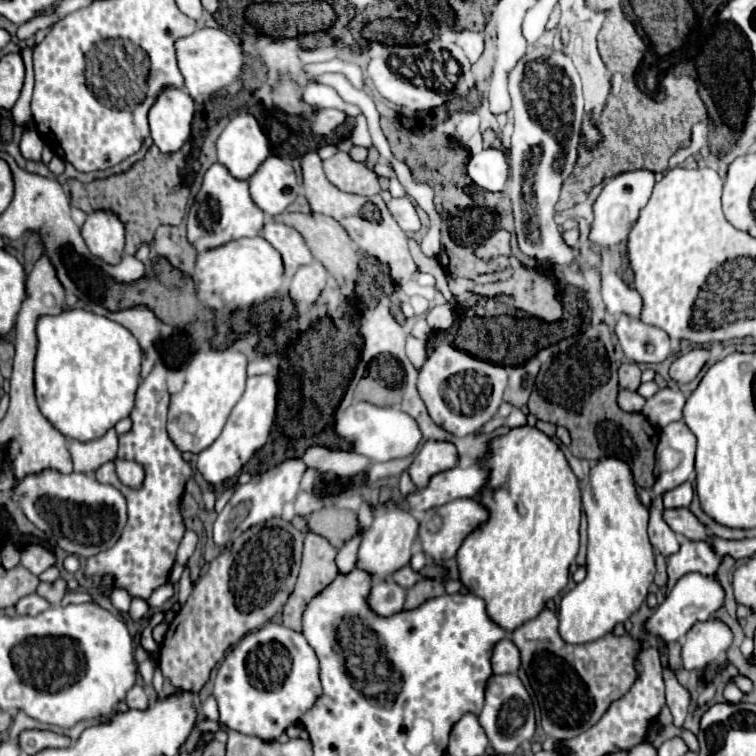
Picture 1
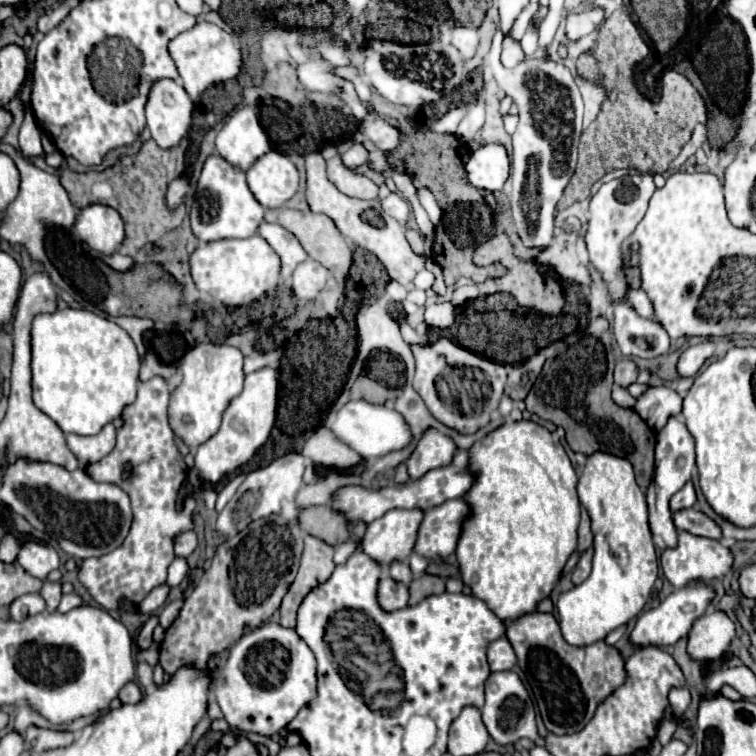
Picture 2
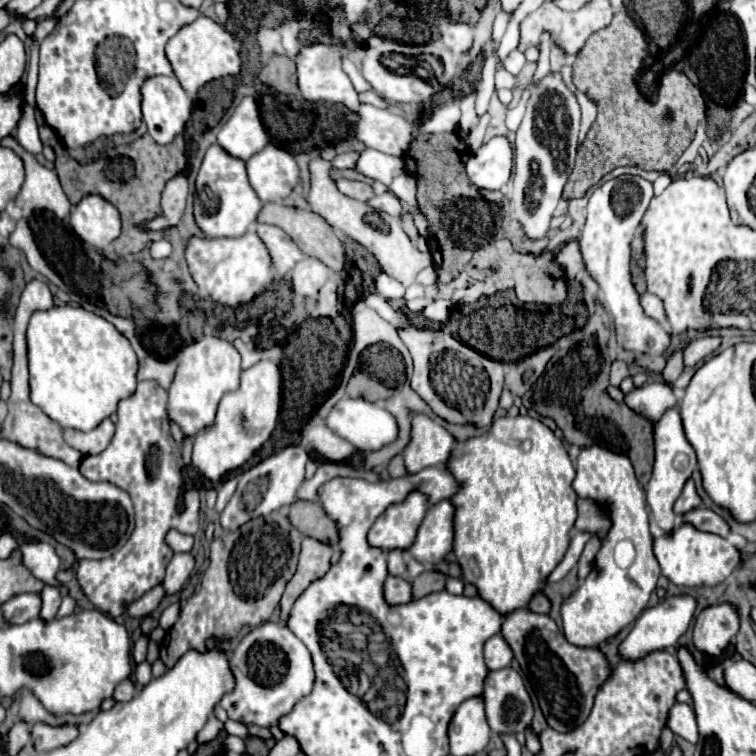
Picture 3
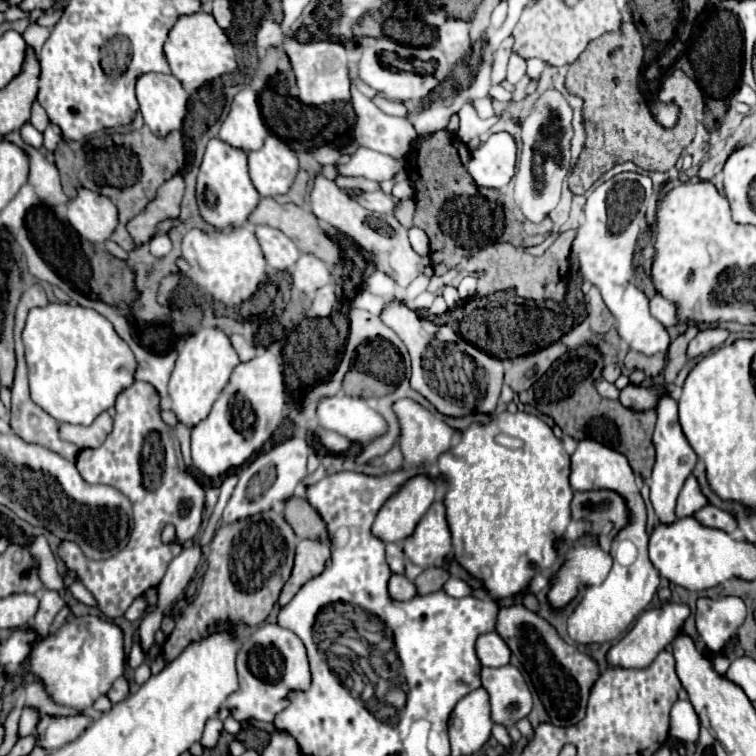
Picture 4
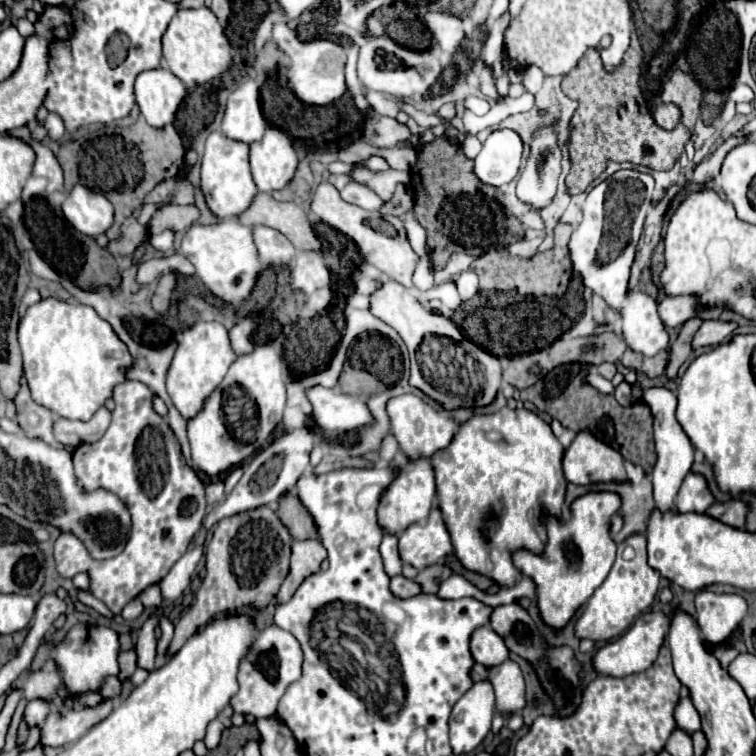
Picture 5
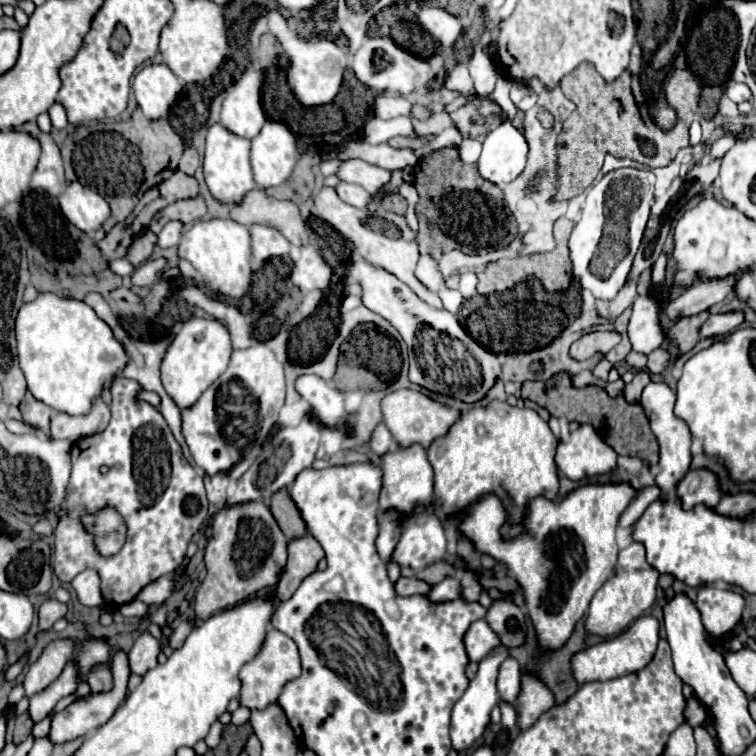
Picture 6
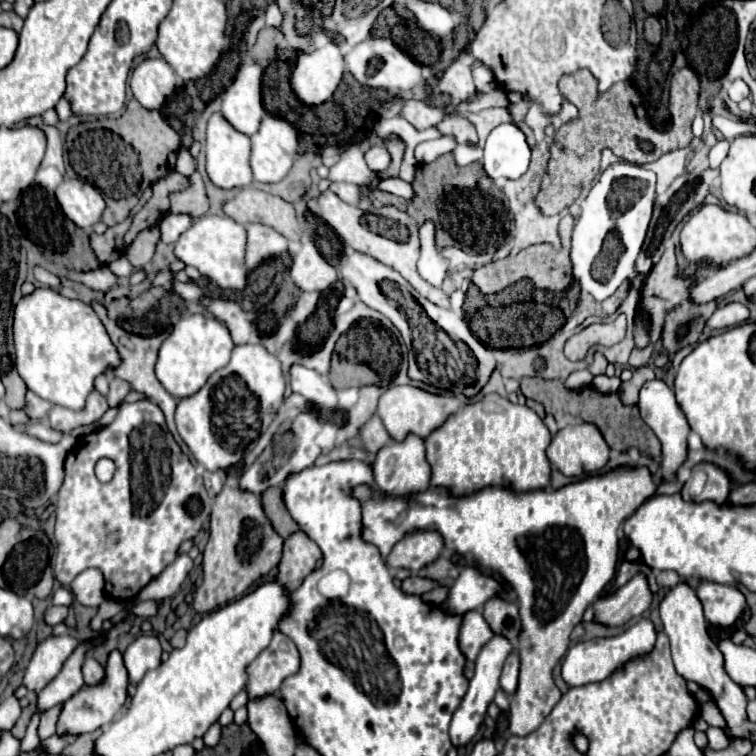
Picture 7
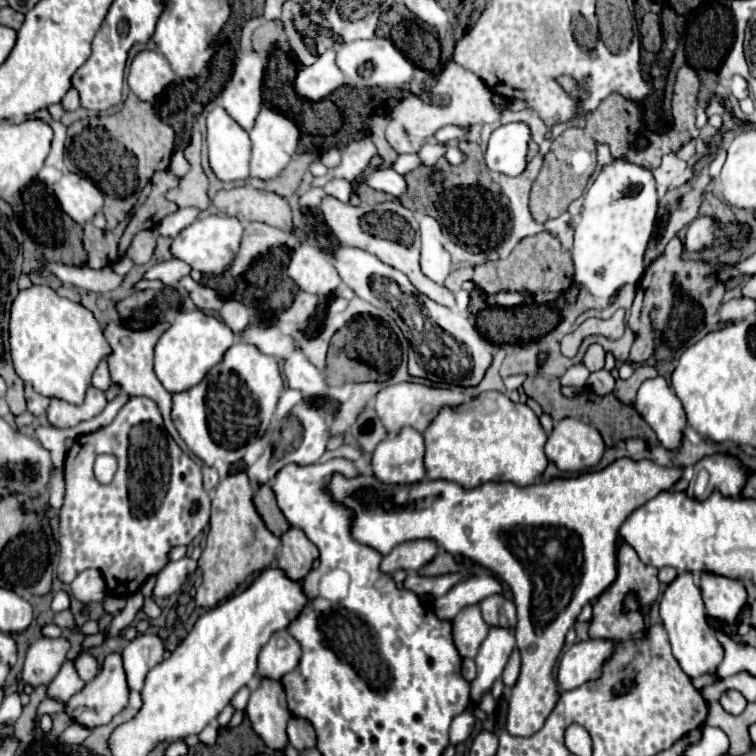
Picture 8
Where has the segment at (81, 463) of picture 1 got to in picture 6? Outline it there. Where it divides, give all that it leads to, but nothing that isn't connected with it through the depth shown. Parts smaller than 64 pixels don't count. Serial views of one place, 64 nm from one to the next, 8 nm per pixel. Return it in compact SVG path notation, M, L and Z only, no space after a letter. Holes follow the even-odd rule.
M96 398L92 402L92 410L84 416L70 416L66 412L52 412L50 418L50 434L52 438L70 438L78 440L82 436L92 436L96 432L102 432L110 420L110 408L102 398Z

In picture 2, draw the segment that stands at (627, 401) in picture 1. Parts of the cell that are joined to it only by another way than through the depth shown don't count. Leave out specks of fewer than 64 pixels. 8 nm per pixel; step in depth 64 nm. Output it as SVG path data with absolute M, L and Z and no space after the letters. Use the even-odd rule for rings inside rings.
M614 386L612 388L612 398L618 406L624 406L624 408L632 408L634 406L634 398L622 388L622 386Z

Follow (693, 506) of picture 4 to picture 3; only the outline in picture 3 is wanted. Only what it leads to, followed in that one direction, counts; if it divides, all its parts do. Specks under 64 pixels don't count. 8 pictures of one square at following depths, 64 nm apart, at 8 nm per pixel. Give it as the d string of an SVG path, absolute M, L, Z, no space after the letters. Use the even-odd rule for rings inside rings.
M690 478L690 480L686 482L680 498L678 498L676 504L674 504L674 512L676 512L678 518L682 518L686 512L690 512L690 510L694 510L694 508L700 508L700 506L702 506L702 500L700 500L700 496L698 496L698 492L696 492L694 480Z

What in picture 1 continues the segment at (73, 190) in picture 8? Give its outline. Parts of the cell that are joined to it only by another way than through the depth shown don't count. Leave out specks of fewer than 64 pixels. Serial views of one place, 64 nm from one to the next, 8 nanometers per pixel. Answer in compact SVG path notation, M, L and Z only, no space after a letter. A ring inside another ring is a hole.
M94 210L86 214L82 224L82 238L90 252L108 264L116 264L122 258L124 248L124 224L114 212Z

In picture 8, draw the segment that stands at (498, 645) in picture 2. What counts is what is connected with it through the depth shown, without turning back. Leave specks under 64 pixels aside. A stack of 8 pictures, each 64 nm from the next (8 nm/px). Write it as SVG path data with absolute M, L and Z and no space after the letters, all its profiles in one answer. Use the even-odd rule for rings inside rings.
M466 606L462 608L456 618L452 620L452 636L456 650L462 658L476 658L478 648L482 640L486 638L486 632L490 626L482 620L478 606Z

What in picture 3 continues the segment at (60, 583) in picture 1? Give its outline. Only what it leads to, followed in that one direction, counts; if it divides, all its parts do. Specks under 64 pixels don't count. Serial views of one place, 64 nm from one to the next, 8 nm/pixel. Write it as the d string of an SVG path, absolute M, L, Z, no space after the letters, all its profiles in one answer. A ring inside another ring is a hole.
M44 586L44 590L40 592L40 596L42 596L42 610L40 610L40 618L42 618L44 622L50 622L50 620L56 616L58 608L60 608L60 602L62 602L60 592L58 592L58 588Z

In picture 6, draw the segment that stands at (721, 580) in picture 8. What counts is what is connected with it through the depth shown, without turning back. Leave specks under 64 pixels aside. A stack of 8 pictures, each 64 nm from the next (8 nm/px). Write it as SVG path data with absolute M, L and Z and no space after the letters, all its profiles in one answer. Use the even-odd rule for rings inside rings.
M702 586L696 604L702 612L702 624L712 636L730 632L742 618L744 610L744 598L738 592L720 590L716 586Z

